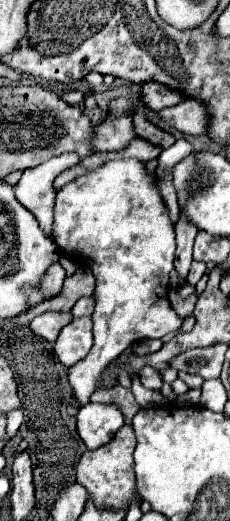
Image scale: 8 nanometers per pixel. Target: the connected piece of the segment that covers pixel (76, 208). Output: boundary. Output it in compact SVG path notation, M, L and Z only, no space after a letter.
M135 158L111 160L103 166L75 178L57 190L55 200L55 222L53 240L63 254L71 258L83 258L83 264L93 272L97 280L95 288L95 312L93 312L93 334L95 344L81 364L69 370L69 384L75 392L77 402L83 406L95 392L95 380L105 366L125 352L133 342L145 338L163 338L167 332L175 332L183 322L169 304L169 272L173 270L175 258L175 230L169 220L169 210L157 188L157 178L145 172L145 162Z

